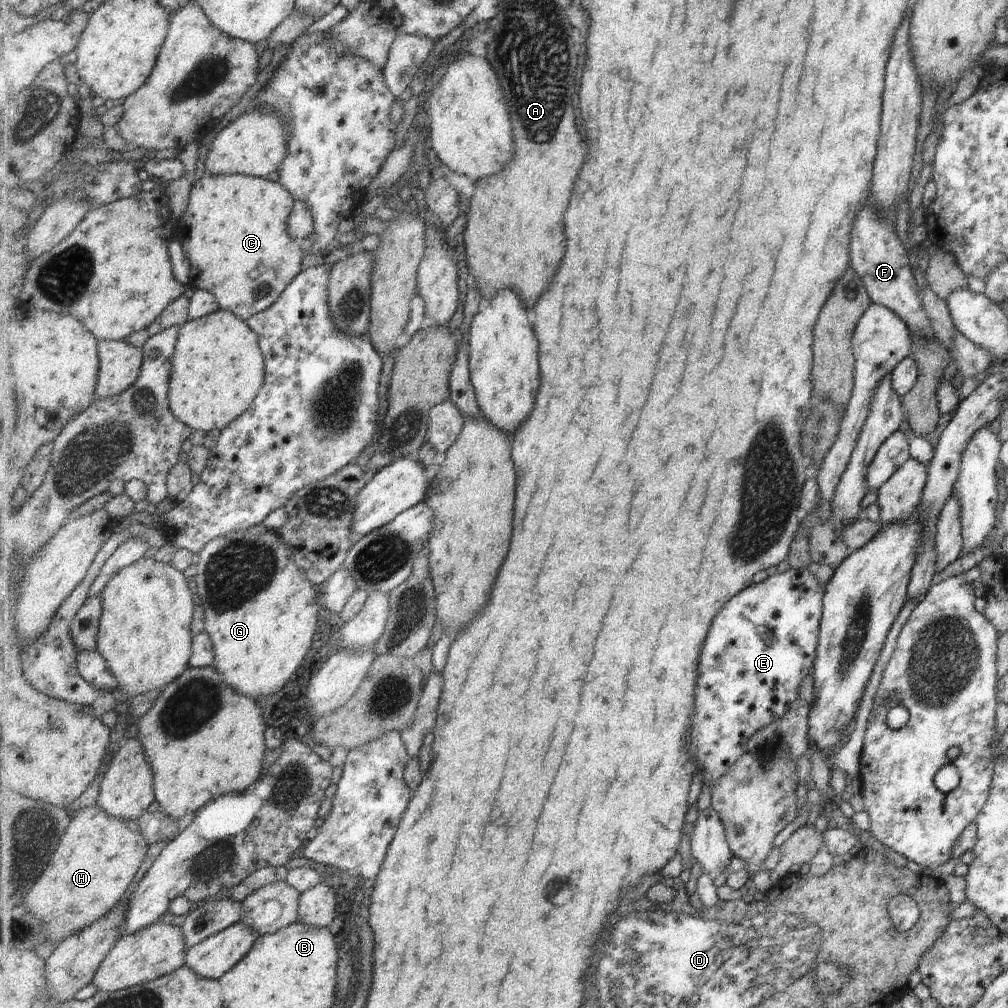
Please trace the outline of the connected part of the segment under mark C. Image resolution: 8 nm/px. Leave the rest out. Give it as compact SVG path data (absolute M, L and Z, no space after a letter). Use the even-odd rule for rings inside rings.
M208 173L202 179L197 179L190 190L190 199L188 207L182 216L181 222L176 226L176 235L182 242L187 257L191 262L192 268L190 271L191 286L193 289L202 289L211 292L217 298L220 309L224 309L234 313L243 321L250 320L253 316L258 315L259 312L268 310L277 302L283 295L283 292L290 287L291 282L301 274L301 264L303 264L303 257L306 256L306 251L301 250L298 246L298 240L290 236L287 222L290 220L291 212L294 211L294 197L280 184L279 181L271 182L267 178L253 177L248 175L233 174L233 175L213 175Z

